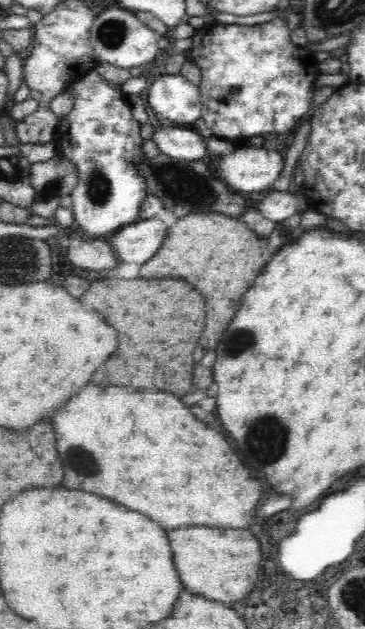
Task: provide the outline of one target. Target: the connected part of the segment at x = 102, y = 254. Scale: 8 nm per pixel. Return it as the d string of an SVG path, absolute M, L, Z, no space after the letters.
M102 238L83 240L78 245L68 246L66 257L77 272L97 275L100 270L116 266L116 260L112 259L112 252Z

